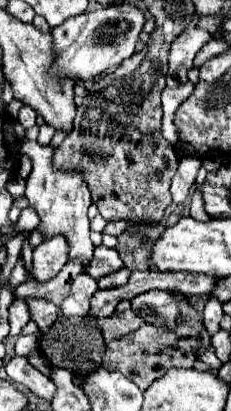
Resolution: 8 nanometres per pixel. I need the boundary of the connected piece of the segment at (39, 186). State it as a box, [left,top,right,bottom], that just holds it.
[20,139,96,271]

